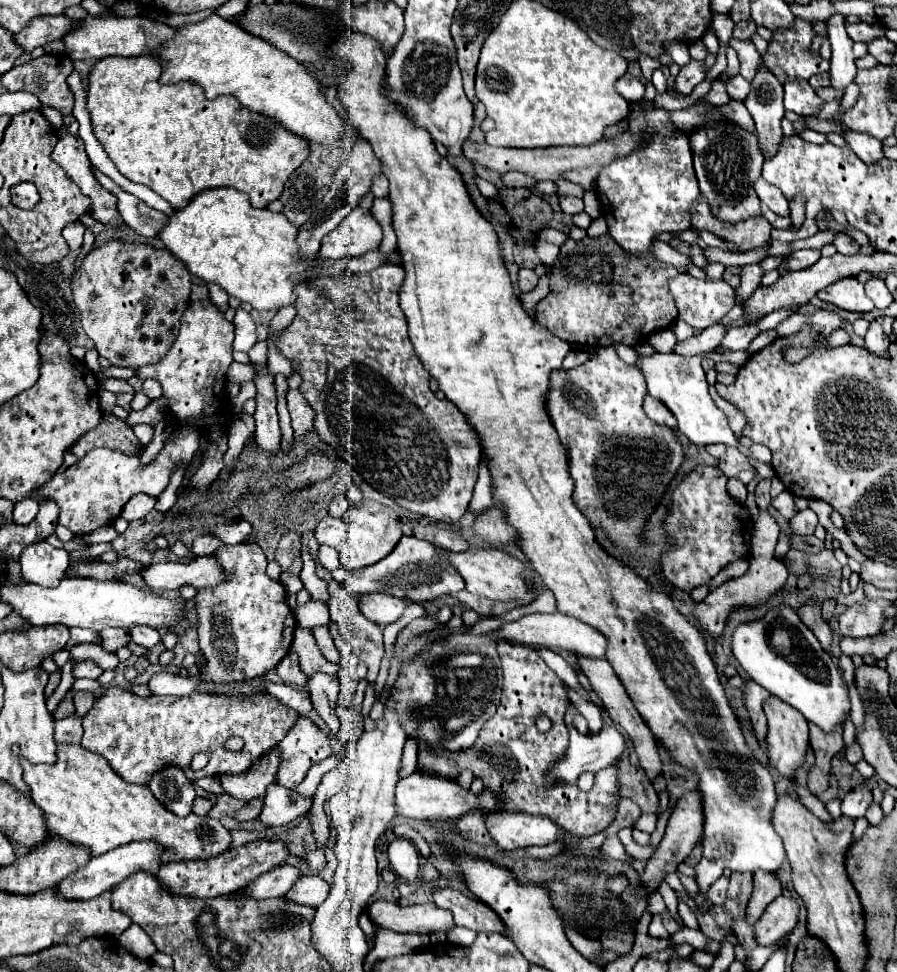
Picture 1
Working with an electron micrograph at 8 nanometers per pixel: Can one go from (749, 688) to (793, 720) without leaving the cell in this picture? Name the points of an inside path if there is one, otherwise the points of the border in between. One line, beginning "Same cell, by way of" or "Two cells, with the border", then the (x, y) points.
Two cells, with the border (763, 743), (765, 741), (768, 729), (767, 718), (763, 709), (763, 705), (765, 701), (768, 701), (768, 698), (770, 698), (771, 695)

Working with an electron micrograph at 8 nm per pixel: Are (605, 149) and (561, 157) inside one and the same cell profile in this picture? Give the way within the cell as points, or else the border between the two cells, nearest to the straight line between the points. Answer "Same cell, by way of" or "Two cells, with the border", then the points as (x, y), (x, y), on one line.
Same cell, by way of (582, 155)

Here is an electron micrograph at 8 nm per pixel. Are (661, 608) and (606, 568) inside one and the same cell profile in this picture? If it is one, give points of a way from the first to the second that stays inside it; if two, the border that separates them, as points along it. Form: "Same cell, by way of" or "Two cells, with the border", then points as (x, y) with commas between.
Same cell, by way of (656, 599), (633, 594)

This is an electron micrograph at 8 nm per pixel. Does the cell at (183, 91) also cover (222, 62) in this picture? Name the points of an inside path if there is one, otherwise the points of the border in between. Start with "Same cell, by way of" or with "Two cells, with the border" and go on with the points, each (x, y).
Two cells, with the border (162, 74), (161, 81), (163, 83), (171, 84), (185, 80), (199, 84), (204, 89), (204, 94), (208, 100), (212, 101), (217, 97), (225, 95)

